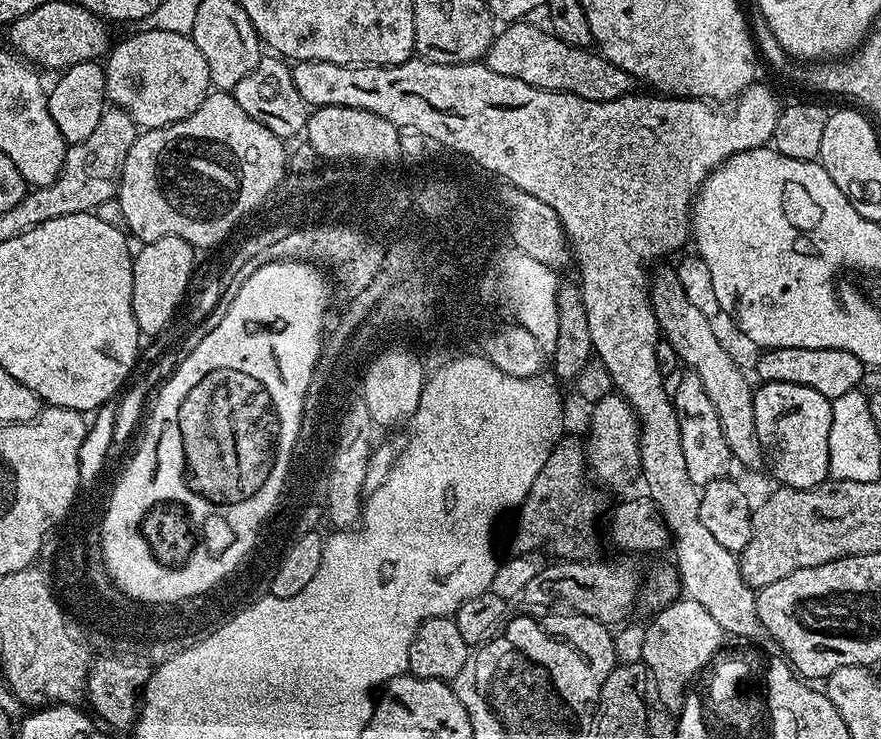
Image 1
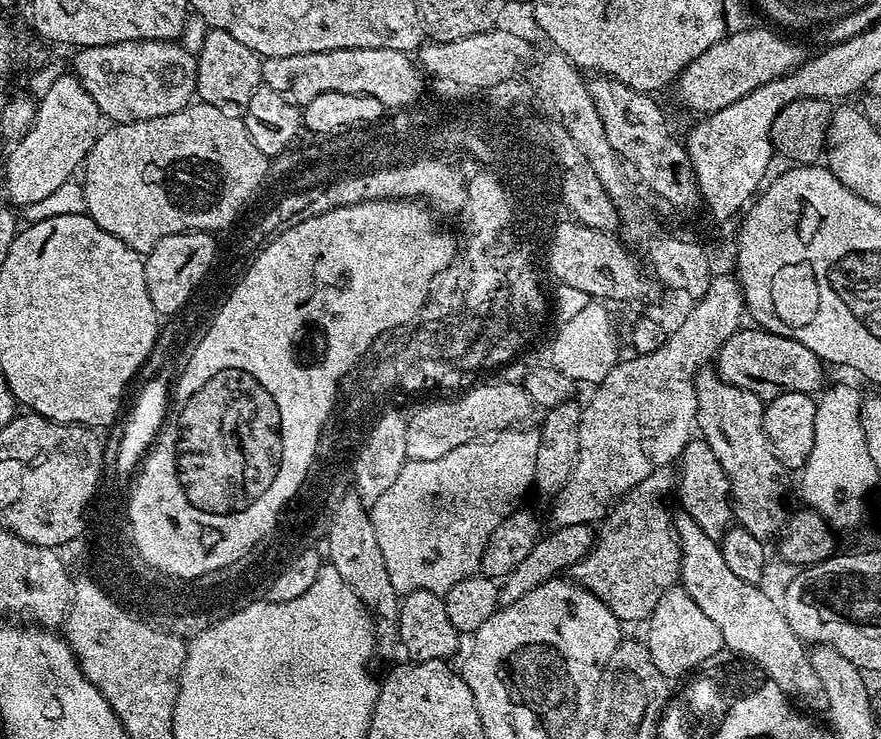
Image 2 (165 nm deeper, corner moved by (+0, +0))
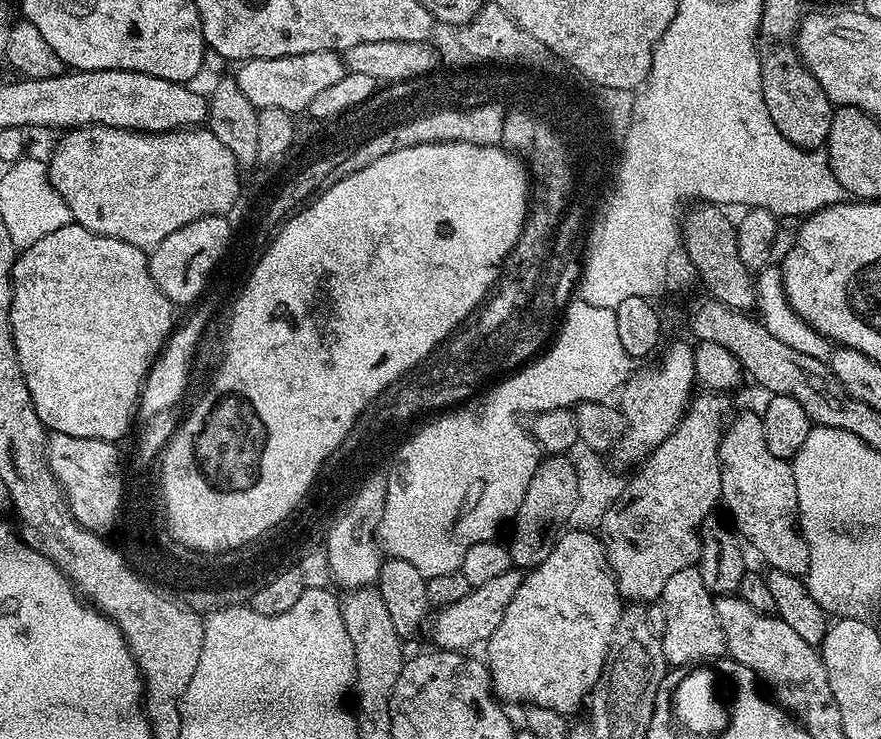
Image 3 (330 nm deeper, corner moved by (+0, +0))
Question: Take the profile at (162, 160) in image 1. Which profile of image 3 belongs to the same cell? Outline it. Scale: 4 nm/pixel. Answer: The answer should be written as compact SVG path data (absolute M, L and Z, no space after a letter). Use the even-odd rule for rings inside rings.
M97 124L85 126L82 128L73 128L65 131L64 136L56 144L56 149L52 152L52 160L47 161L48 177L58 194L70 206L70 214L73 221L82 225L86 230L94 234L102 234L110 238L118 238L122 242L130 242L130 246L151 250L157 248L162 242L162 238L170 238L174 230L180 228L180 224L185 224L190 219L196 219L196 216L204 215L205 212L219 213L225 215L231 213L231 208L235 206L236 199L240 196L240 175L242 169L234 154L226 148L225 143L218 142L216 135L207 127L197 126L195 128L181 128L179 132L142 132L133 134L122 130L121 128L107 128Z

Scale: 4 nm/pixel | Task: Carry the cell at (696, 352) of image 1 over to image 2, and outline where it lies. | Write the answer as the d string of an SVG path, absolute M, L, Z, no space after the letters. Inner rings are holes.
M712 366L701 367L696 373L696 397L698 410L695 427L702 439L710 446L710 450L714 450L718 462L722 462L722 468L726 470L726 478L730 482L732 491L735 523L750 534L754 534L754 538L765 542L771 541L771 536L779 537L786 524L784 495L788 492L790 472L782 466L782 462L778 462L778 458L774 458L774 450L770 450L770 442L764 433L765 401L760 400L758 394L750 394L750 390L742 390L728 380L723 380Z

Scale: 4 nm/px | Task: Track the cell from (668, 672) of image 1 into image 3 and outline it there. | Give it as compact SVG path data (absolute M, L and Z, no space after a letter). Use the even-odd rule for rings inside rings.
M699 567L678 570L666 582L659 603L666 610L666 630L660 637L664 659L672 666L695 666L701 660L715 660L726 652L726 638L722 634L722 622L718 622L718 610L712 592L702 582Z

